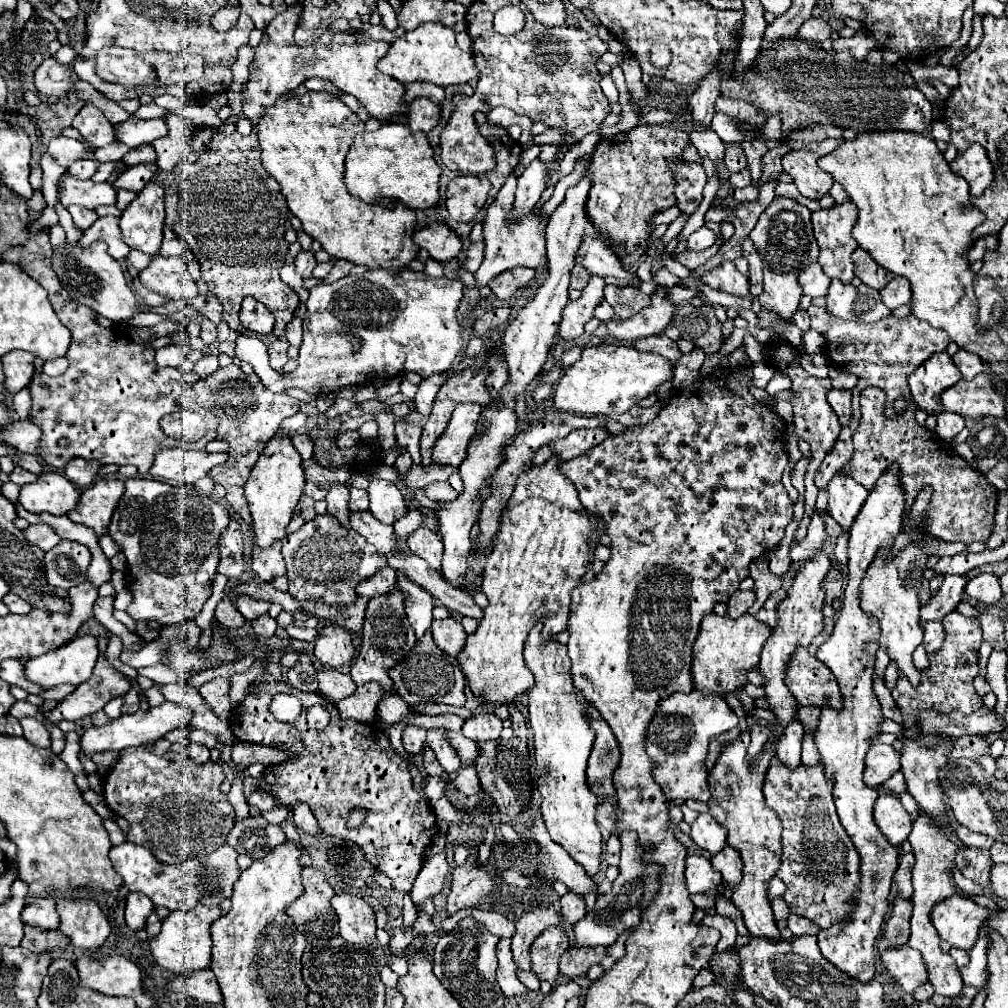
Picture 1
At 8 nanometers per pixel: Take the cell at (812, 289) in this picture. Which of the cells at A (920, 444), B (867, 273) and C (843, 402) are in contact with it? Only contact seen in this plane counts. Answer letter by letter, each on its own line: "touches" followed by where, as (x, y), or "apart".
A: apart
B: apart
C: apart

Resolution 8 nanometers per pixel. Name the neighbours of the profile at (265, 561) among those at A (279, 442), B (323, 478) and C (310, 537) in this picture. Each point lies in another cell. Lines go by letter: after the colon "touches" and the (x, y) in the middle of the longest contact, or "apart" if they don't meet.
A: touches (266, 546)
B: apart
C: touches (282, 557)

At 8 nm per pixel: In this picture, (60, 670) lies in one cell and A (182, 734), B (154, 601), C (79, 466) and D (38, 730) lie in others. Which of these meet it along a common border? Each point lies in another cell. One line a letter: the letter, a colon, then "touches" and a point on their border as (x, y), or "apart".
A: apart
B: apart
C: apart
D: apart

